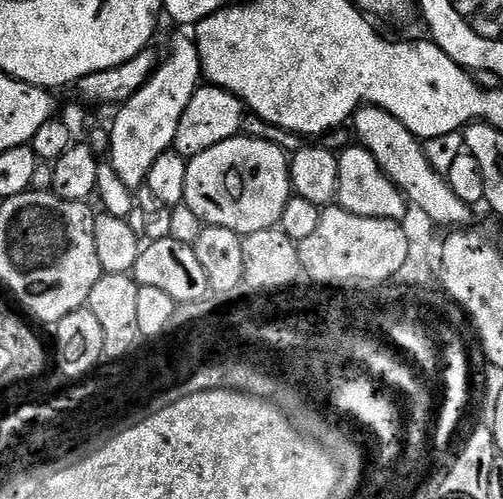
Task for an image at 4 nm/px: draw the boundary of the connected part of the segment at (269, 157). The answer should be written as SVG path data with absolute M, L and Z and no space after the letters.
M238 137L223 141L188 160L184 204L190 207L202 224L231 229L242 237L259 233L259 229L276 227L281 222L283 209L293 190L293 182L289 180L289 161L290 156L282 147L262 139Z

